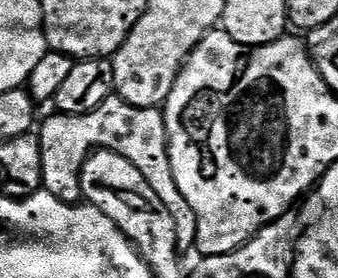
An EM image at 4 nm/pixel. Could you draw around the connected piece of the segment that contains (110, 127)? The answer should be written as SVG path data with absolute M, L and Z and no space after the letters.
M113 94L105 98L97 110L89 110L89 114L70 116L64 112L55 112L41 124L38 125L37 135L41 146L42 191L61 198L61 202L66 204L80 203L79 175L87 159L92 152L100 150L116 152L121 154L121 158L129 158L129 162L133 162L133 166L145 174L145 182L157 190L161 202L171 205L173 222L180 233L187 238L194 238L197 234L197 214L193 214L189 202L185 202L185 194L177 190L177 178L173 178L165 118L159 108L129 106L129 102Z

